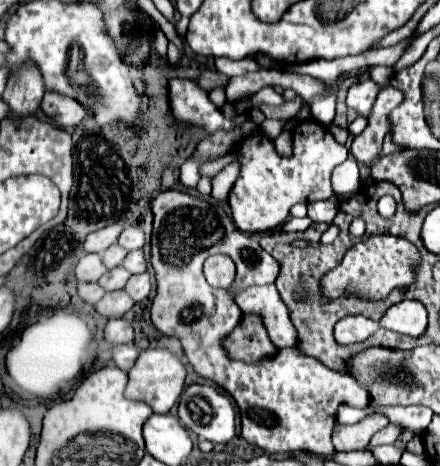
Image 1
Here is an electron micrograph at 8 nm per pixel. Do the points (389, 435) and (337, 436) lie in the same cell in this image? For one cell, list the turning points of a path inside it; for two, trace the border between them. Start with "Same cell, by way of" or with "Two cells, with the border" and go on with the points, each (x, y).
Two cells, with the border (367, 449), (367, 446), (371, 443), (372, 437), (379, 430), (385, 429), (385, 426), (388, 426), (388, 423)

